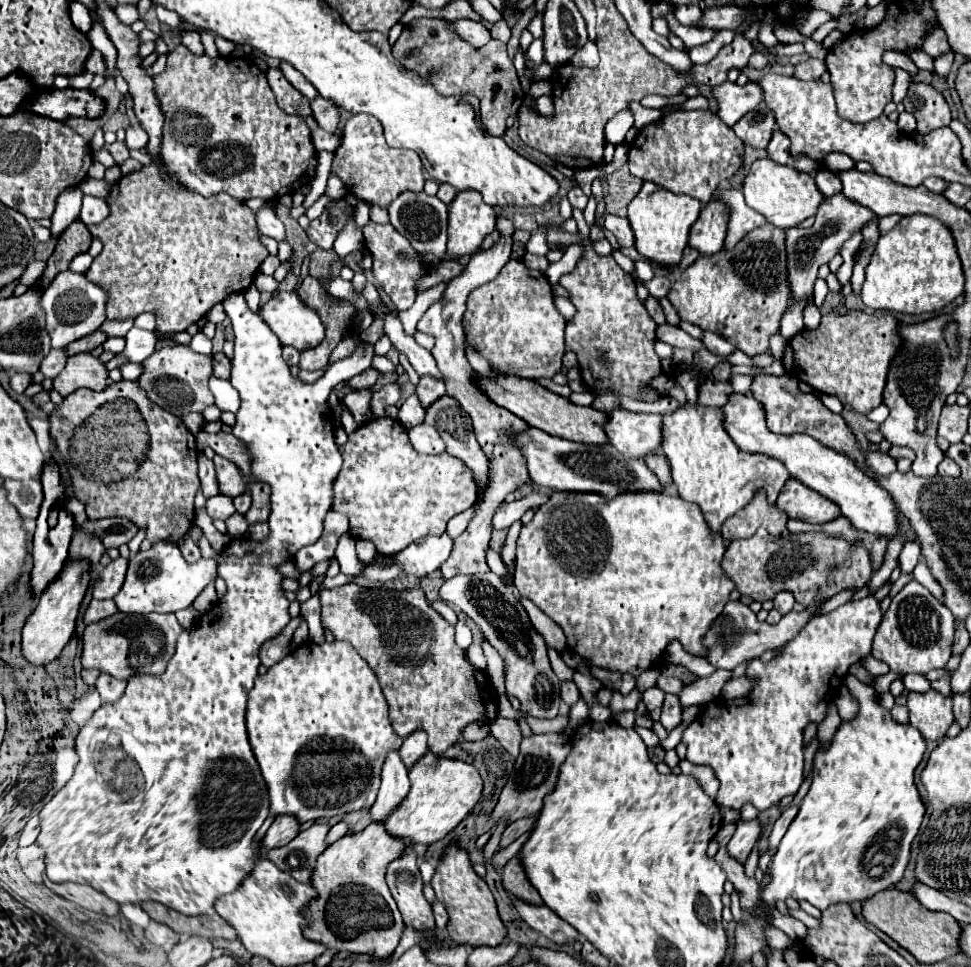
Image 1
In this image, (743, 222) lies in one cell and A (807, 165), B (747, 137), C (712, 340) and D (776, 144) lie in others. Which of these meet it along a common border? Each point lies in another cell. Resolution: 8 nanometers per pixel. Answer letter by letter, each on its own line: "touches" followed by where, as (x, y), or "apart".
A: apart
B: apart
C: apart
D: apart

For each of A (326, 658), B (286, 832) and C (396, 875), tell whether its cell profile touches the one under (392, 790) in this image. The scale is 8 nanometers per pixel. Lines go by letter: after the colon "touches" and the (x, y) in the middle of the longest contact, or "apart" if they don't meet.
A: touches (379, 774)
B: apart
C: apart

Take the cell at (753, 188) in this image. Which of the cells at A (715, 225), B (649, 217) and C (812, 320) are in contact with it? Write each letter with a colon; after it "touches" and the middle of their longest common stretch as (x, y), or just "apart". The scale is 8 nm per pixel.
A: apart
B: apart
C: touches (818, 207)

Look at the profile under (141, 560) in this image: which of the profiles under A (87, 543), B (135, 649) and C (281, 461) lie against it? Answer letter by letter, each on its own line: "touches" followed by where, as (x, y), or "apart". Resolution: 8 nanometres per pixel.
A: apart
B: touches (146, 613)
C: touches (217, 563)

